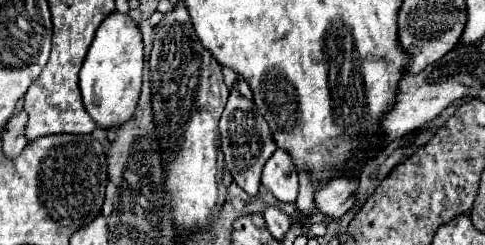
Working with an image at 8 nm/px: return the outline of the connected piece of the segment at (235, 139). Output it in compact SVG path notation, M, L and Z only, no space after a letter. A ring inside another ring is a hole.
M235 86L231 88L227 106L225 106L221 122L219 122L219 130L221 130L221 148L225 154L225 168L231 172L233 180L249 196L255 196L261 186L261 168L263 168L265 160L269 160L269 156L275 152L277 146L271 138L271 130L269 130L265 118L257 112L253 100L243 98Z

